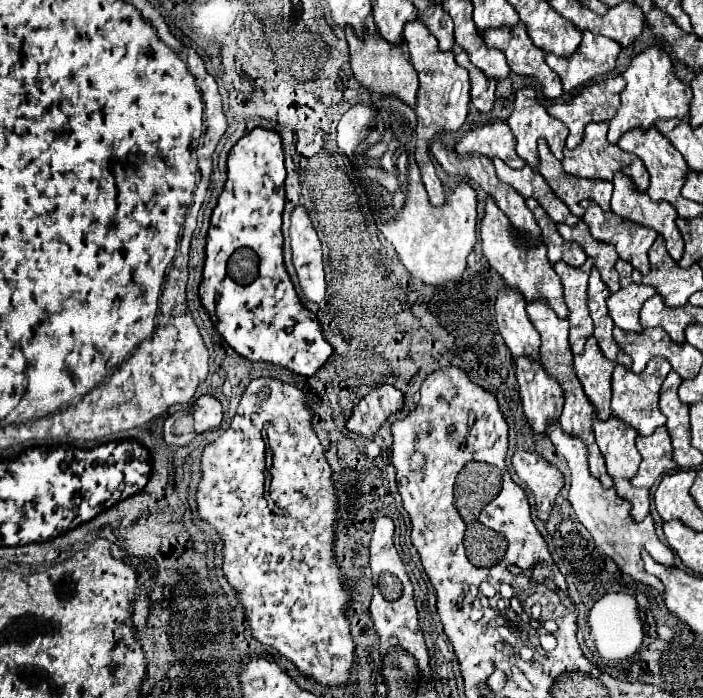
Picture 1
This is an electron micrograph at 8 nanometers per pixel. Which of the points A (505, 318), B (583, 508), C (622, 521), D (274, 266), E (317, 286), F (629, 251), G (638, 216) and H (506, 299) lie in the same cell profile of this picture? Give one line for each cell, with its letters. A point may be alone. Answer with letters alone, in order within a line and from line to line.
A H
B C
D
E
F
G

